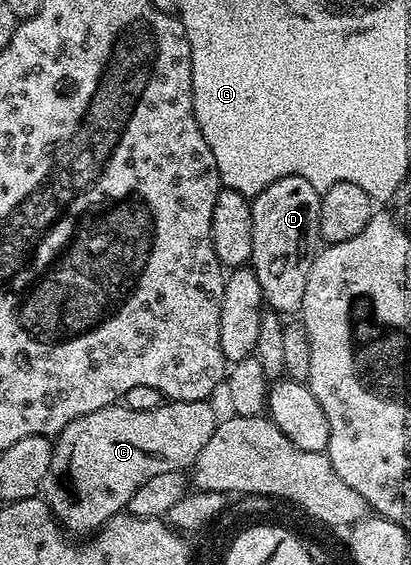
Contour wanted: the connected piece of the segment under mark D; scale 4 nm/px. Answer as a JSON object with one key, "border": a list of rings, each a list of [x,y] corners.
{"border":[[[299,177],[276,179],[272,183],[268,183],[268,187],[264,187],[264,191],[257,193],[251,200],[252,255],[249,264],[253,268],[256,279],[260,279],[263,302],[279,315],[297,314],[301,310],[306,276],[311,263],[314,262],[316,246],[320,241],[318,220],[320,219],[321,202],[320,190],[312,187],[312,183],[308,183],[308,179],[300,179]]]}

